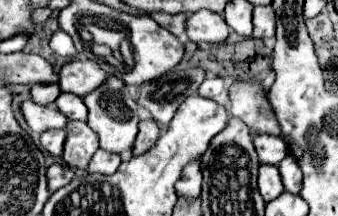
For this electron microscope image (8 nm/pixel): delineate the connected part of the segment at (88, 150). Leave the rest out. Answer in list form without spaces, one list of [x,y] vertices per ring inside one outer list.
[[[68,121],[66,145],[62,159],[68,167],[86,169],[92,155],[98,151],[98,135],[84,121]]]

